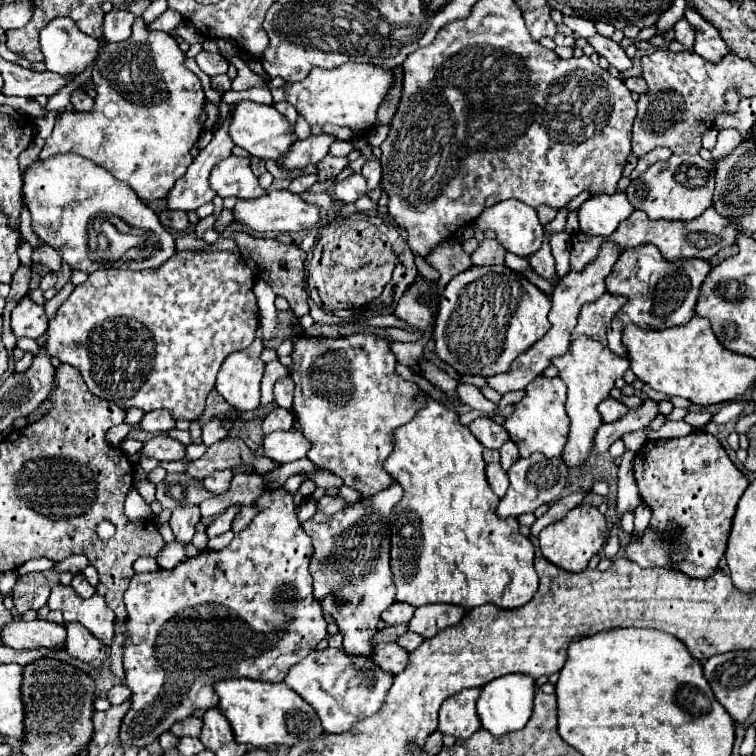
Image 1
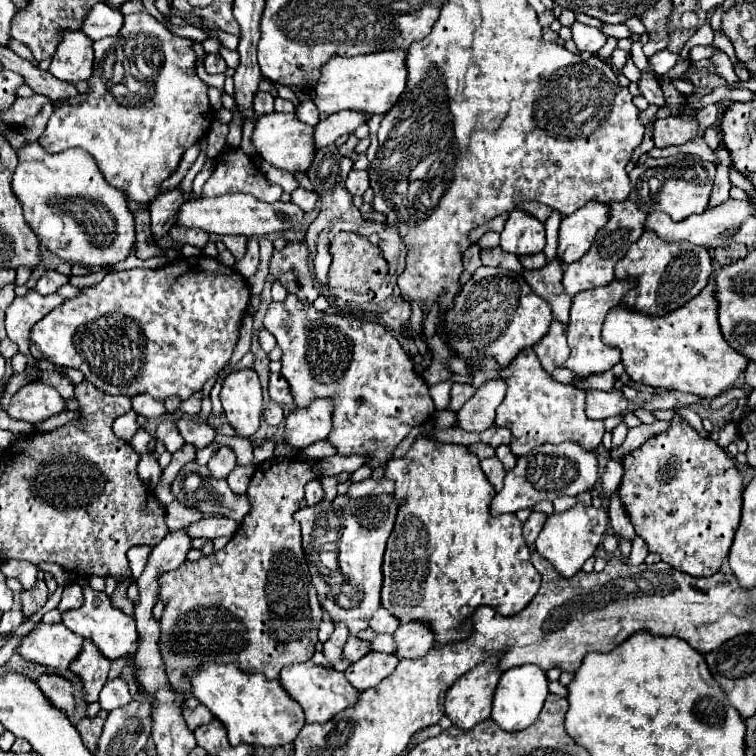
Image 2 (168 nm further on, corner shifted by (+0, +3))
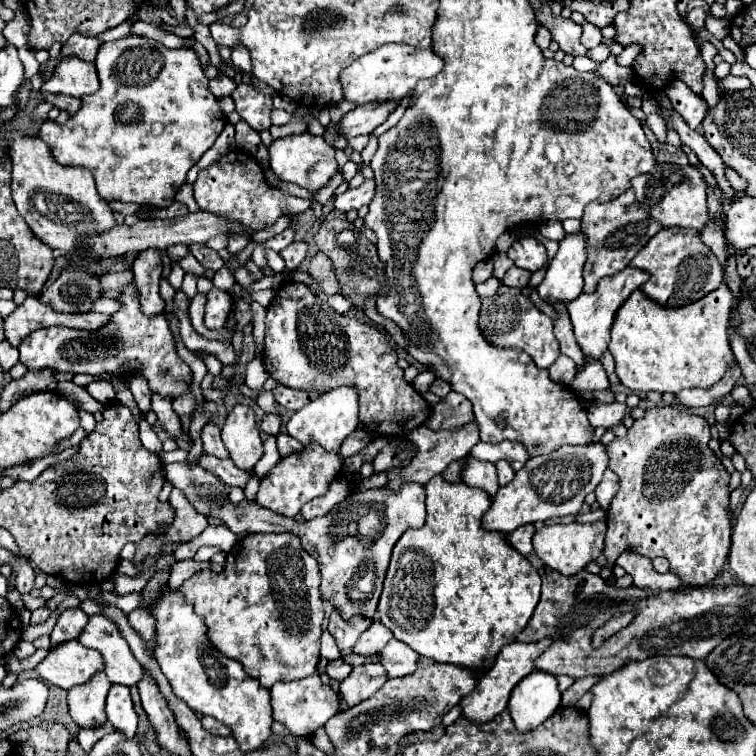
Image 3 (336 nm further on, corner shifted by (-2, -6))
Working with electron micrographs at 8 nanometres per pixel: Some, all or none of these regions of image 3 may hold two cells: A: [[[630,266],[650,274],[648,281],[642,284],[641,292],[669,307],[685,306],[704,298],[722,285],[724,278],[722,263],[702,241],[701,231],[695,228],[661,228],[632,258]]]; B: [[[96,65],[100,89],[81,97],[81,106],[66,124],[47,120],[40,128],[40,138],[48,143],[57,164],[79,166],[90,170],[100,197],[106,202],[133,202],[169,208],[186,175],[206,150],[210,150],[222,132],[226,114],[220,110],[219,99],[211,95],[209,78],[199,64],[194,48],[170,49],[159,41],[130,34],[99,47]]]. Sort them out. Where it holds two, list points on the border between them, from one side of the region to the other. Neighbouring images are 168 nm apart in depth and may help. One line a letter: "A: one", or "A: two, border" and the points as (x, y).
A: one
B: one

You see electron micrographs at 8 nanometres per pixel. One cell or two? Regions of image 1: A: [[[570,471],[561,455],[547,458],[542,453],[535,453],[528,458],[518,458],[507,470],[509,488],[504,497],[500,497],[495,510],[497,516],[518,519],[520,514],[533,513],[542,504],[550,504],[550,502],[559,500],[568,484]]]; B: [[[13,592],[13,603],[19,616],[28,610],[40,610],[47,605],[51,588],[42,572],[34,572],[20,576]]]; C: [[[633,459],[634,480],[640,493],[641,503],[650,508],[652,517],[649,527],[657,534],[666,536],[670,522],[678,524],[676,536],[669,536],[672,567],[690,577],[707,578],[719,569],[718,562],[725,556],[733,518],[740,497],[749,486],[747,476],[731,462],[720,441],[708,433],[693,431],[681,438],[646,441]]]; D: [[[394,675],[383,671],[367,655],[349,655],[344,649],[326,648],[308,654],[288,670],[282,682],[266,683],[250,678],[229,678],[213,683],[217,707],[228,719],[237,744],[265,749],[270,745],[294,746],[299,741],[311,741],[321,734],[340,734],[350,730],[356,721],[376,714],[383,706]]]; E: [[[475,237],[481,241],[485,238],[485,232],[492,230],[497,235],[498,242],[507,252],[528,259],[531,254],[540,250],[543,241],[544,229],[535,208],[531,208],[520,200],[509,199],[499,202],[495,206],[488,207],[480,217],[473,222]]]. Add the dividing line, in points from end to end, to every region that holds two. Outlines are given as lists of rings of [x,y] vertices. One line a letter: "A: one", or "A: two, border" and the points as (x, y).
A: one
B: one
C: one
D: two, border (283, 680), (311, 707), (317, 715), (324, 732)
E: one

